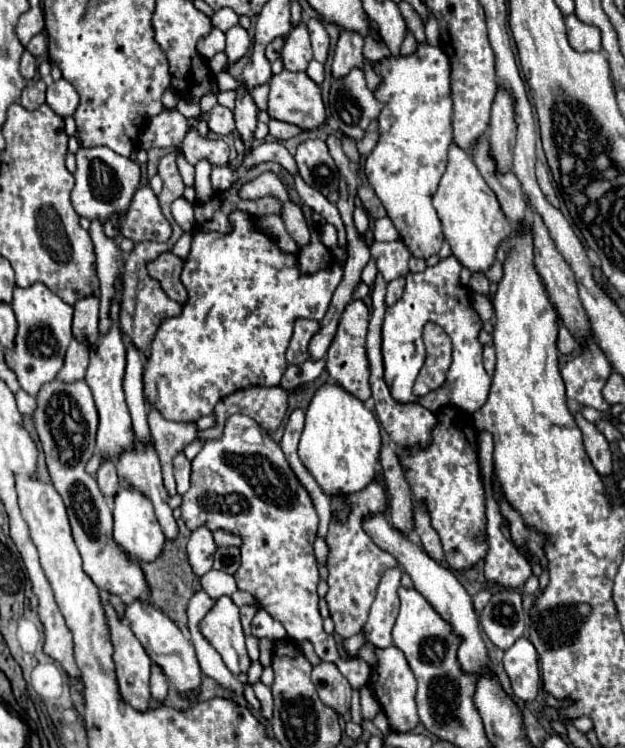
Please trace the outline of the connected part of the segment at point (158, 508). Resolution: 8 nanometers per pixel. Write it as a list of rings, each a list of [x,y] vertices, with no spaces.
[[[136,442],[136,448],[132,452],[126,452],[118,458],[116,470],[118,470],[118,478],[124,480],[124,484],[148,496],[166,538],[176,540],[178,524],[172,516],[172,508],[168,506],[168,492],[162,484],[158,454],[152,448],[146,448]]]

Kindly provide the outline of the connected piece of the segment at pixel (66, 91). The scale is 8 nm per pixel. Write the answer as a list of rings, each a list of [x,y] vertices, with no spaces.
[[[58,80],[52,82],[46,90],[46,102],[48,106],[58,114],[58,116],[72,116],[80,104],[80,96],[78,92],[72,88],[70,82],[66,80]]]

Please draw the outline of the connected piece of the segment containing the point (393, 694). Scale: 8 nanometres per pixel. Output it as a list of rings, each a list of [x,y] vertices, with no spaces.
[[[396,646],[372,648],[372,650],[376,652],[378,662],[374,664],[374,670],[370,674],[368,688],[372,690],[372,694],[380,702],[384,714],[388,716],[390,728],[394,732],[410,732],[418,724],[416,702],[414,702],[414,696],[416,696],[416,678],[412,674],[412,670],[408,668],[408,662],[404,660],[404,652],[400,652],[400,648],[396,648]]]

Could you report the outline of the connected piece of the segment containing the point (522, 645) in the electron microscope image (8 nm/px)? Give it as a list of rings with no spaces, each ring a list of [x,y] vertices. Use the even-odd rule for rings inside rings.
[[[528,638],[516,640],[512,648],[504,654],[504,670],[512,682],[512,690],[518,698],[530,702],[538,694],[540,672],[538,672],[538,652]]]

